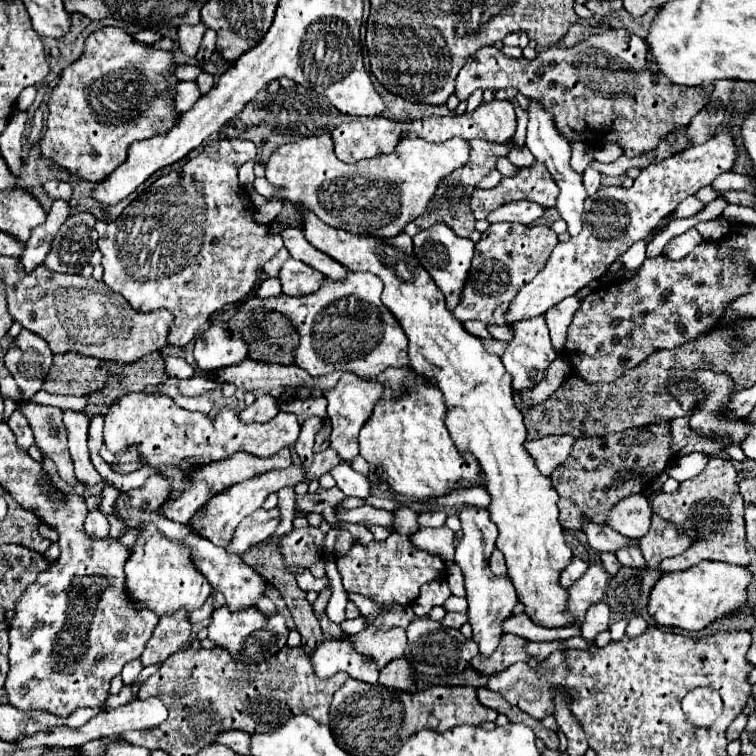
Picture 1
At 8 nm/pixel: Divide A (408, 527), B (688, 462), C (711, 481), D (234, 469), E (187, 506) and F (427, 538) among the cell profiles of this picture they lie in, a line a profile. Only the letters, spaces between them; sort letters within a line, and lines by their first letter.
A
B
C
D E
F

